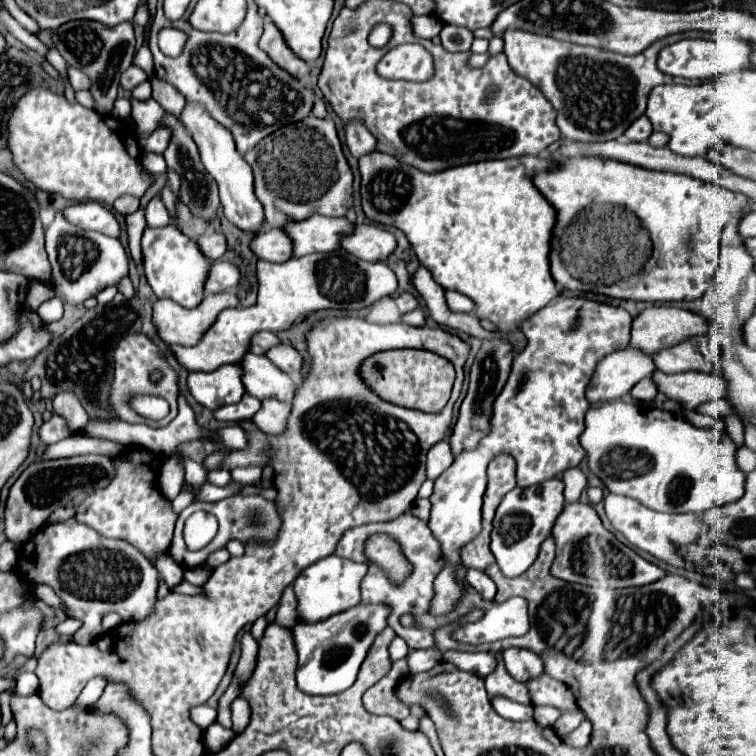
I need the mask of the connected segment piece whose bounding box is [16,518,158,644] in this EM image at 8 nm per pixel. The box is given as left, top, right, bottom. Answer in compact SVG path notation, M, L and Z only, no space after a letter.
M76 518L46 526L44 530L38 530L28 542L24 542L20 546L16 572L32 584L48 584L68 606L68 616L82 620L84 626L74 634L74 642L78 644L92 644L102 636L102 616L108 612L120 614L124 622L144 620L154 612L158 590L158 572L154 564L148 562L148 558L140 550L132 548L132 544L126 540L104 538L90 526L80 524Z

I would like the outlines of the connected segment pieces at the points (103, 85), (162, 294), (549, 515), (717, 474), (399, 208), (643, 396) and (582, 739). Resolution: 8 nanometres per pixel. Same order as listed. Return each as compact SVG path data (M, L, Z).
M72 20L72 22L62 24L58 30L54 30L52 42L70 66L74 66L90 76L90 80L92 80L90 92L96 100L98 112L110 114L112 104L116 100L120 76L132 64L132 58L134 58L136 40L134 40L132 22L122 22L122 24L110 28L110 26L104 26L94 20Z
M174 224L166 228L146 228L142 236L142 254L148 284L158 298L174 300L186 308L192 308L204 300L204 284L210 272L210 260L202 254L200 246L184 236Z
M552 478L542 486L530 486L530 488L516 486L504 496L504 500L496 510L492 544L490 544L504 576L520 576L532 566L532 562L538 556L540 544L552 534L552 526L564 508L562 490L564 490L562 480Z
M614 400L586 412L586 430L580 436L590 470L614 494L630 496L660 512L706 512L714 506L736 502L744 494L746 474L736 466L736 444L710 428L696 428L672 412L642 408L634 402Z
M370 152L360 156L358 160L360 164L360 194L362 194L362 210L366 214L366 218L386 224L386 226L394 226L398 230L402 230L406 234L406 238L410 240L414 254L418 256L420 264L424 268L428 268L434 276L434 280L444 288L444 290L456 290L468 298L474 300L476 304L476 314L478 318L488 318L498 326L498 332L514 332L518 330L518 324L522 320L526 320L528 316L532 316L534 312L538 312L540 308L544 308L546 304L550 304L556 296L558 296L558 288L552 280L552 274L548 272L548 252L550 252L550 234L552 234L552 226L554 226L554 212L552 206L548 204L548 200L544 200L544 196L540 196L540 192L536 192L536 188L532 188L532 172L542 172L544 168L548 168L548 160L546 158L538 158L538 156L520 156L520 158L512 158L512 160L484 160L484 162L476 162L476 164L464 164L464 166L456 166L456 168L446 168L440 172L420 172L418 168L410 166L410 164L402 164L398 158L384 154L384 152Z
M648 378L648 380L640 380L640 384L636 384L636 388L632 388L630 392L636 400L654 400L658 394L658 384Z
M584 720L574 732L570 732L568 736L564 736L562 740L564 740L566 744L574 746L574 748L584 748L584 746L588 744L588 740L590 740L590 732L592 732L592 726L590 726L588 720Z

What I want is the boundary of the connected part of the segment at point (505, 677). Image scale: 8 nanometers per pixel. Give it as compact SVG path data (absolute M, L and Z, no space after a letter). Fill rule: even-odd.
M496 652L496 668L486 678L486 690L488 690L490 698L502 694L502 696L506 696L510 700L516 700L516 702L522 702L522 704L530 704L530 694L528 694L526 684L520 684L520 682L512 680L512 676L504 668L502 652Z

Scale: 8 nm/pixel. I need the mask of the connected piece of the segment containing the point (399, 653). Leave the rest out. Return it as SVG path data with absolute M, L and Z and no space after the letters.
M394 638L394 642L390 644L390 660L396 662L400 658L404 658L408 654L408 644L402 640L402 638Z

